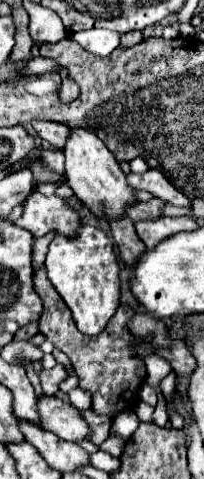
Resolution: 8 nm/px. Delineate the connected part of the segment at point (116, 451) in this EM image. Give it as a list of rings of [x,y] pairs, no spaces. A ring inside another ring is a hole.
[[[113,435],[100,445],[100,450],[111,454],[113,457],[119,458],[122,454],[125,443],[126,441],[122,438]]]

